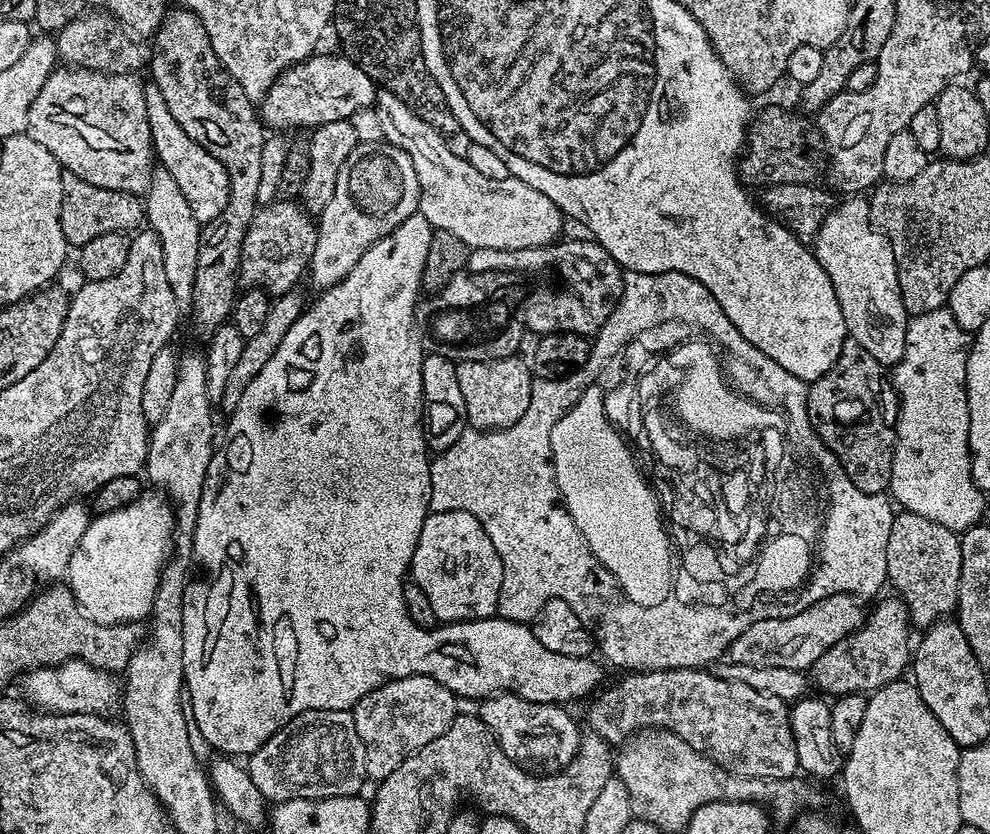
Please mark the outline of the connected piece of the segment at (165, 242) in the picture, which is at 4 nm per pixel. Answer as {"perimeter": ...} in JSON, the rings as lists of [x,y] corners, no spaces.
{"perimeter":[[[159,166],[153,167],[152,181],[148,184],[148,191],[143,193],[142,203],[147,227],[156,232],[158,240],[162,242],[162,266],[166,270],[166,282],[170,282],[170,290],[174,290],[174,298],[179,304],[191,305],[194,270],[198,267],[200,220],[194,218],[194,210],[190,210],[178,182],[174,182],[170,173]]]}

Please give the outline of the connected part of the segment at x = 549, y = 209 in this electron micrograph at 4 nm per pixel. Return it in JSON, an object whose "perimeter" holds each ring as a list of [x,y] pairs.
{"perimeter":[[[380,90],[374,109],[382,126],[383,139],[398,146],[414,162],[420,187],[419,215],[426,218],[435,230],[446,230],[468,244],[469,249],[522,250],[541,248],[559,241],[560,227],[566,224],[560,207],[542,190],[526,186],[521,180],[495,180],[478,174],[464,156],[454,154],[448,141],[430,122],[418,118],[402,98]]]}

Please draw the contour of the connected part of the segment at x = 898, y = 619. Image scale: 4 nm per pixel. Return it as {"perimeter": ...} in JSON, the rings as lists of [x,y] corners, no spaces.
{"perimeter":[[[896,594],[885,600],[875,601],[876,609],[869,611],[866,622],[856,632],[851,632],[842,642],[834,642],[818,662],[810,669],[810,680],[829,697],[849,696],[855,692],[871,694],[882,686],[901,679],[910,664],[910,644],[908,648],[908,628],[910,621],[907,606]]]}

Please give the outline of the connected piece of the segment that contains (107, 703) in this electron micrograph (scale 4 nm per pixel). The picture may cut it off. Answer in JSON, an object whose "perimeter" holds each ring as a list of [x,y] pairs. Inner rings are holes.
{"perimeter":[[[65,660],[61,664],[48,665],[44,668],[33,668],[21,675],[21,695],[23,699],[39,711],[56,713],[95,713],[96,715],[107,715],[111,709],[117,707],[120,698],[120,686],[117,679],[106,671],[100,671],[81,660]]]}

